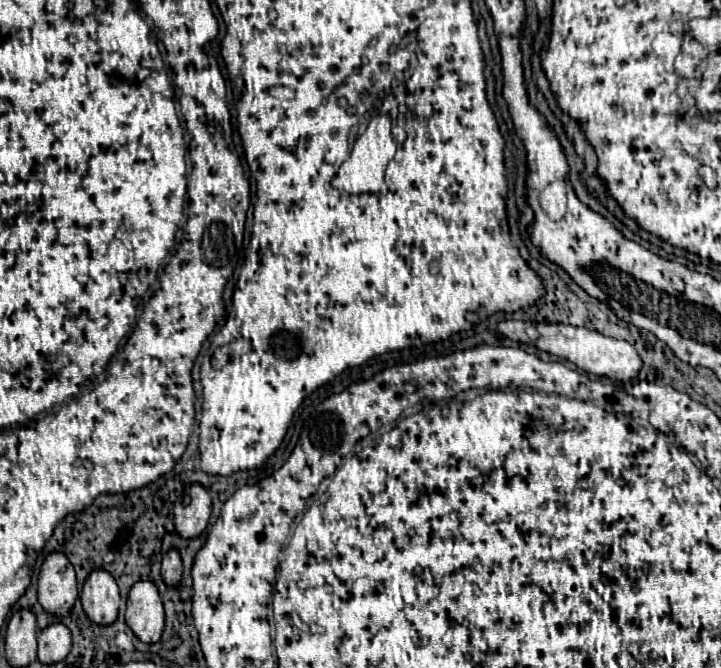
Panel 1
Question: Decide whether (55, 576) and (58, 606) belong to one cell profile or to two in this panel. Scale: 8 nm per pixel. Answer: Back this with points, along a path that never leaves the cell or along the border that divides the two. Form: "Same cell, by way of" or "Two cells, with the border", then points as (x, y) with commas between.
Same cell, by way of (59, 591)

